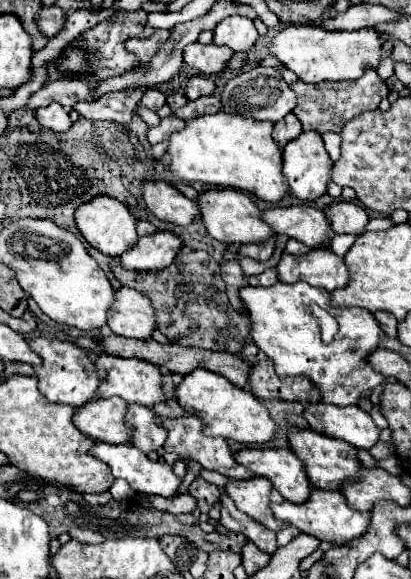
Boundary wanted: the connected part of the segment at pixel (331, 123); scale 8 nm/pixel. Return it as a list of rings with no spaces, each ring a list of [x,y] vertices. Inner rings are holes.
[[[374,69],[364,71],[364,75],[356,81],[322,81],[322,83],[302,83],[296,81],[290,85],[298,97],[298,105],[294,109],[294,115],[304,125],[304,131],[318,131],[318,133],[340,133],[340,129],[354,117],[378,109],[378,103],[388,95],[386,83],[378,77]]]

